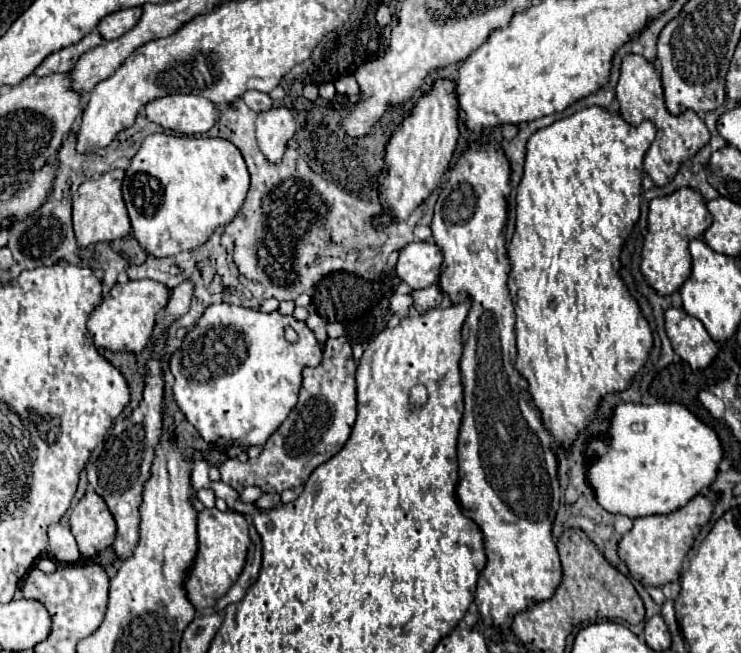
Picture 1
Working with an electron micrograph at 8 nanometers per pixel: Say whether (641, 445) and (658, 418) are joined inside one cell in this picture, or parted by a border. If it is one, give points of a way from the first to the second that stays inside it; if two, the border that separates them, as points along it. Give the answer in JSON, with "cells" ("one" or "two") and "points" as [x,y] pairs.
{"cells":"one","points":[[654,432]]}

